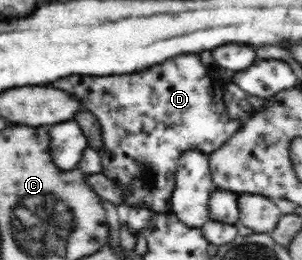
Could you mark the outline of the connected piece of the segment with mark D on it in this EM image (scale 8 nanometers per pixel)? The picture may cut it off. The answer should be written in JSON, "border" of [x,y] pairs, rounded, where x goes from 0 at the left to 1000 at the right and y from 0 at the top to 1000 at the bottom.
{"border":[[[619,204],[613,219],[579,219],[573,235],[540,235],[434,288],[215,296],[166,323],[262,385],[328,462],[334,565],[321,585],[334,615],[331,665],[381,696],[411,742],[414,773],[397,788],[430,804],[500,804],[520,827],[573,823],[563,758],[573,758],[583,712],[596,600],[626,573],[702,592],[825,458],[818,442],[795,462],[758,462],[755,435],[745,435],[738,350],[719,350],[719,327],[699,319],[715,300],[699,292],[699,269],[659,235],[646,204]]]}

